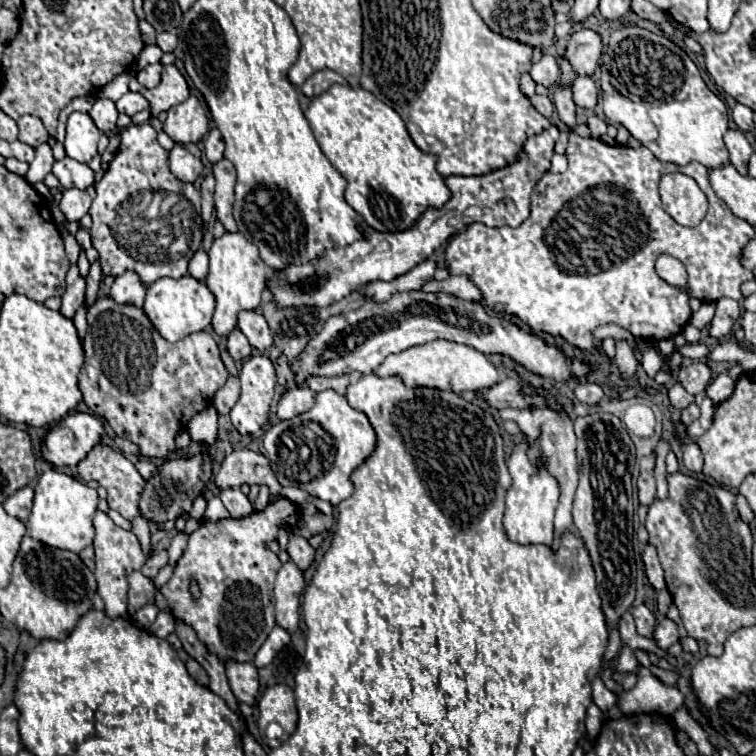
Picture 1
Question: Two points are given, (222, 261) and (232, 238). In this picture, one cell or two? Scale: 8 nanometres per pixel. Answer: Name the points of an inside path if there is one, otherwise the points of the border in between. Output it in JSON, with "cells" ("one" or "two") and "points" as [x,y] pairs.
{"cells":"one","points":[[228,250]]}

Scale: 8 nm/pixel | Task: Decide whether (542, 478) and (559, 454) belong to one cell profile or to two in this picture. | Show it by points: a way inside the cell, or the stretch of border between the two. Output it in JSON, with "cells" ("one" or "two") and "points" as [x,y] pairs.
{"cells":"two","points":[[542,455],[545,457],[549,472],[557,478],[561,487],[561,497],[555,512],[554,540],[552,545]]}

